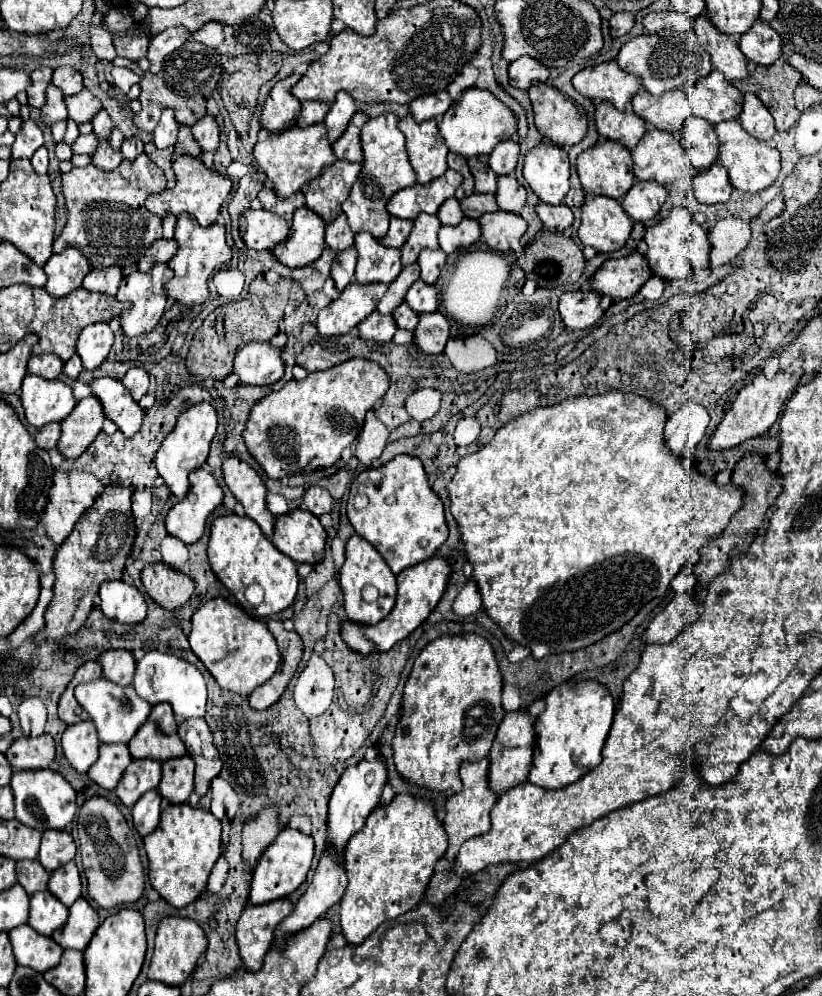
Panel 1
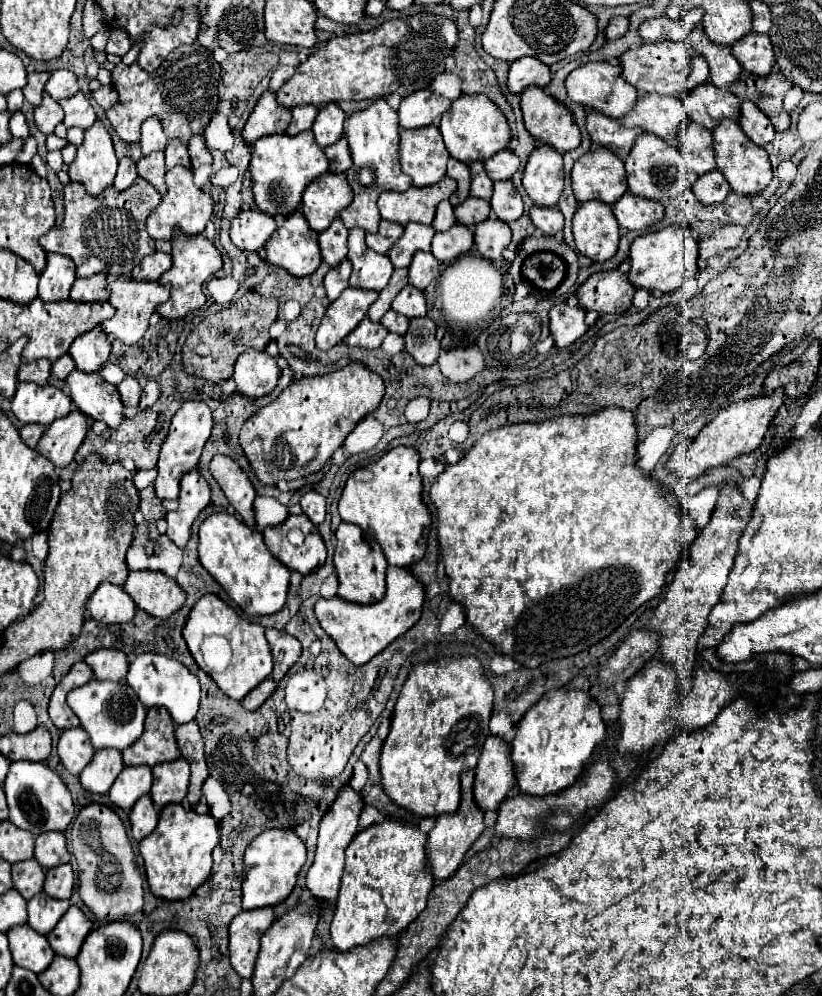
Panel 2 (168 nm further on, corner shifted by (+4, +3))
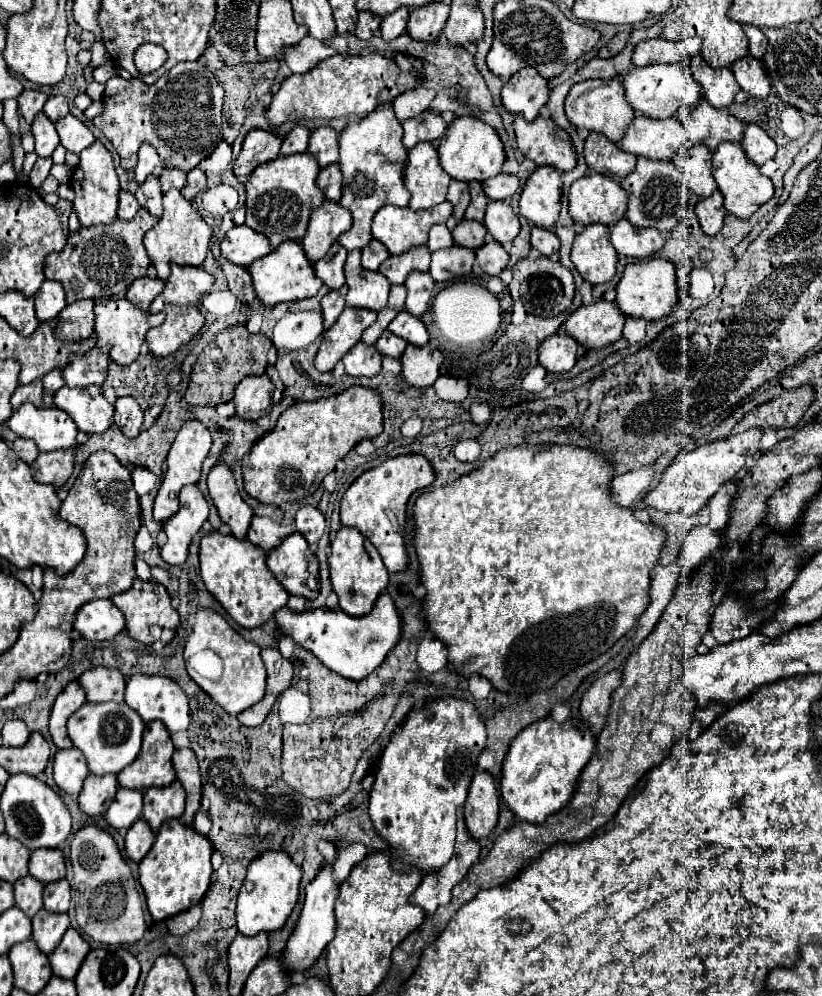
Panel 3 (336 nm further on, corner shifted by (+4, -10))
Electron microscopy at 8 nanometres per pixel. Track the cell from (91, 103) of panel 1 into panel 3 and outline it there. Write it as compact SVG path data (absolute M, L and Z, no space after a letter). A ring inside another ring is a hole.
M72 114L56 122L56 132L60 136L60 144L74 154L80 154L84 148L88 148L96 140L94 134L88 130L88 126Z

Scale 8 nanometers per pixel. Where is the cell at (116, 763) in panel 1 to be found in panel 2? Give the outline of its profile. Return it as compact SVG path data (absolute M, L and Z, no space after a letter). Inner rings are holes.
M98 749L92 763L80 773L80 783L90 793L108 793L118 773L124 769L122 753L116 749Z

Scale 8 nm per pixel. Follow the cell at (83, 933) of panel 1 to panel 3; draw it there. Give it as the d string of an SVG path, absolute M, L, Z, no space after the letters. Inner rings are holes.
M68 928L68 932L64 934L64 940L58 944L56 952L52 952L52 956L48 956L54 974L64 980L74 980L74 976L88 952L90 952L88 942L74 928Z

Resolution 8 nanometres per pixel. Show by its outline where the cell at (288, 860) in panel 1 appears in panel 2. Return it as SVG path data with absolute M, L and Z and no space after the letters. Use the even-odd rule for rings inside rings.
M270 829L258 835L244 857L244 879L242 879L242 907L260 909L282 903L294 889L296 877L306 863L306 845L292 829Z

